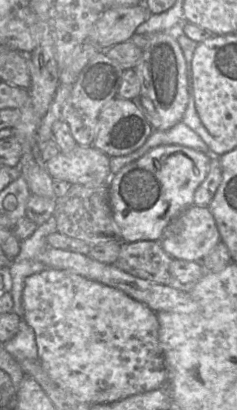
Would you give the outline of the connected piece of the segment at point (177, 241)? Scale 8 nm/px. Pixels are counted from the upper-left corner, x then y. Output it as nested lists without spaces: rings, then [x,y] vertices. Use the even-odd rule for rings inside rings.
[[[195,204],[171,220],[158,239],[171,258],[186,261],[202,261],[220,241],[208,206]]]

